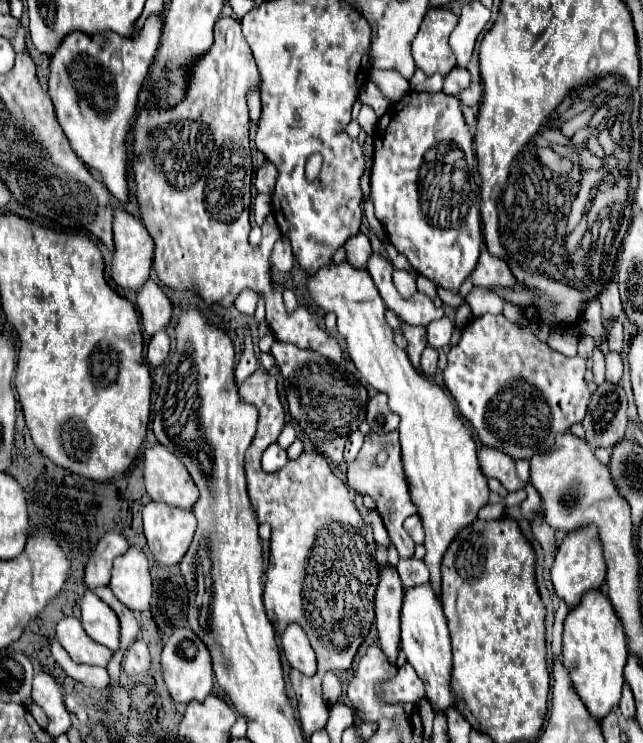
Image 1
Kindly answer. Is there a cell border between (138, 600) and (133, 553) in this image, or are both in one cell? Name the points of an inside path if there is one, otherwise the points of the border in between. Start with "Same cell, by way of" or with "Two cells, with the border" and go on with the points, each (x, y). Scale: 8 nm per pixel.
Same cell, by way of (132, 577)

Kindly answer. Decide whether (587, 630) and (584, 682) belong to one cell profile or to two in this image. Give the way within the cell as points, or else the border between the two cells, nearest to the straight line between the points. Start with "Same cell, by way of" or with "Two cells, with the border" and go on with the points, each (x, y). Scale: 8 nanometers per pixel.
Same cell, by way of (582, 656)

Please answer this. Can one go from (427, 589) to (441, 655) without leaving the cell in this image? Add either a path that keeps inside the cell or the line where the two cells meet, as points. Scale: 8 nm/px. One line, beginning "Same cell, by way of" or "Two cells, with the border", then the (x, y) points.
Same cell, by way of (432, 655)

